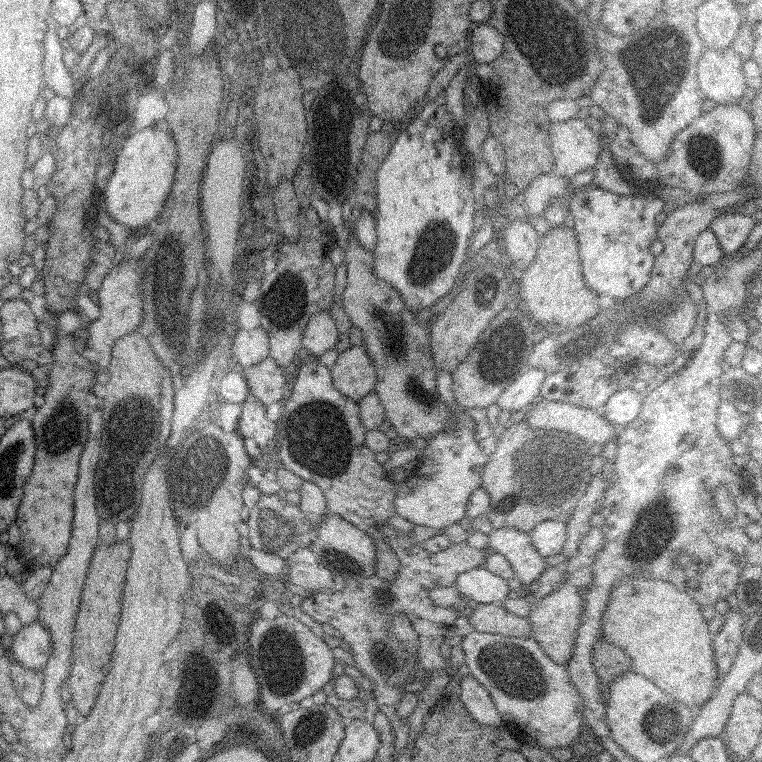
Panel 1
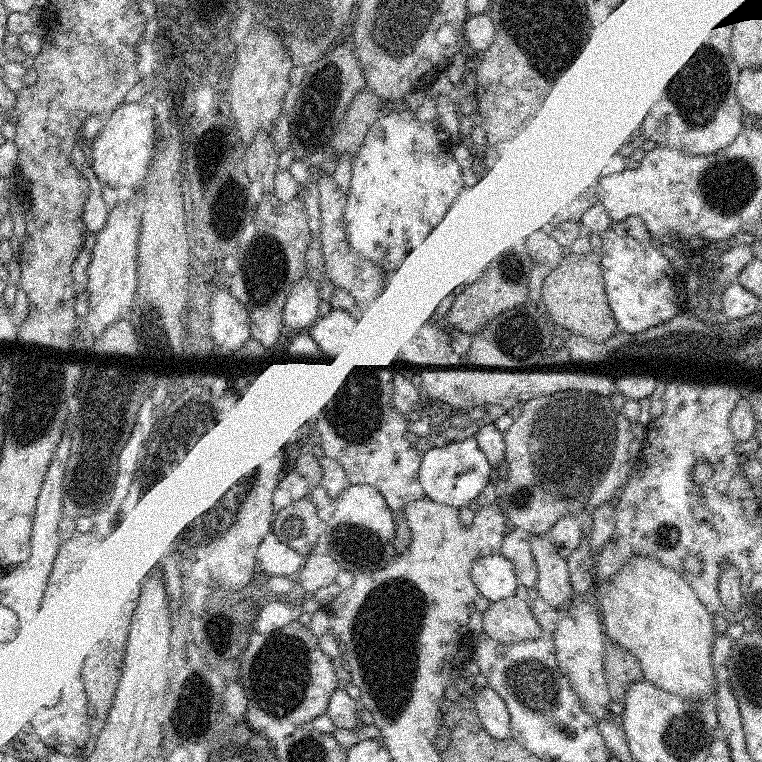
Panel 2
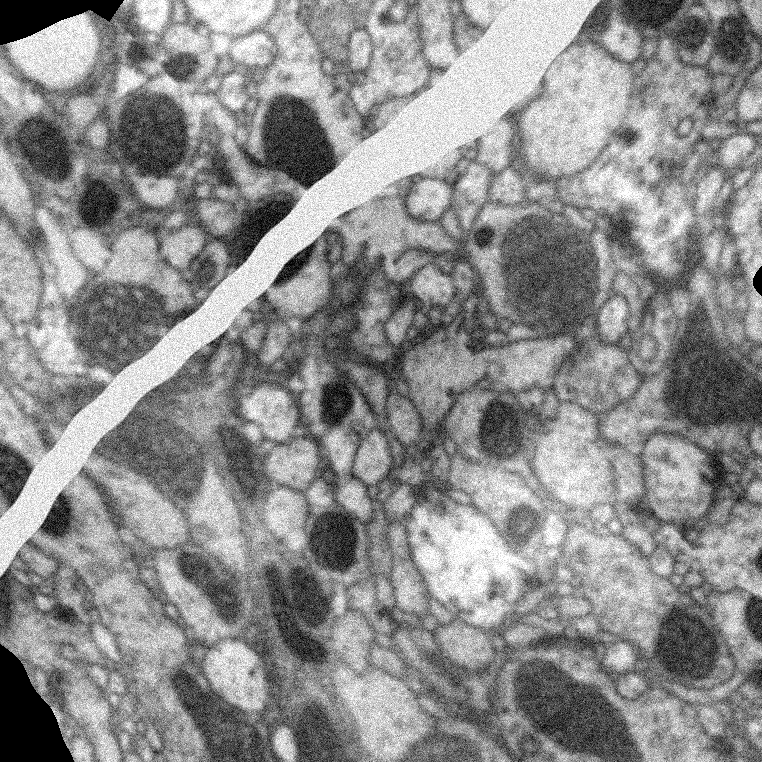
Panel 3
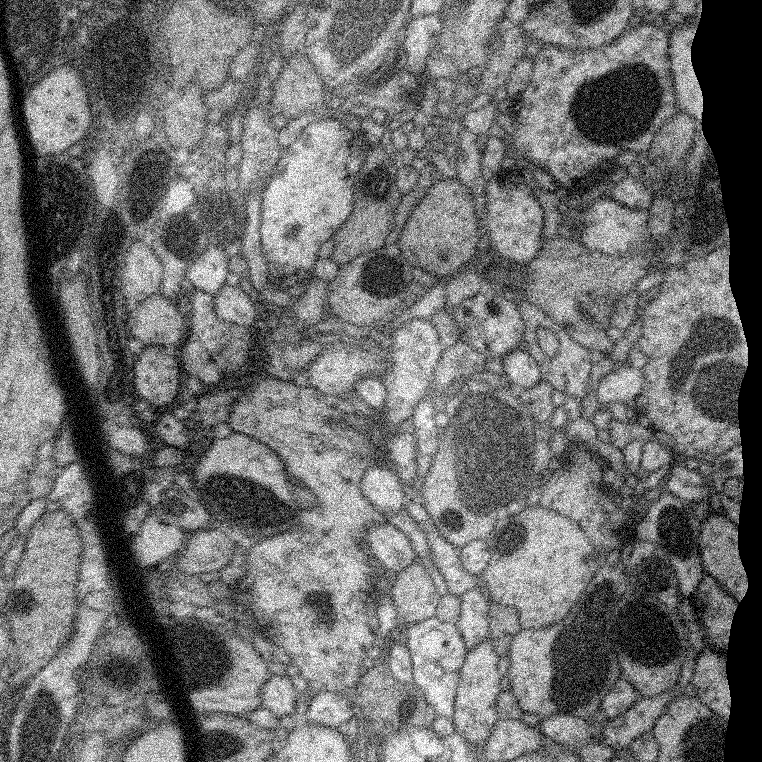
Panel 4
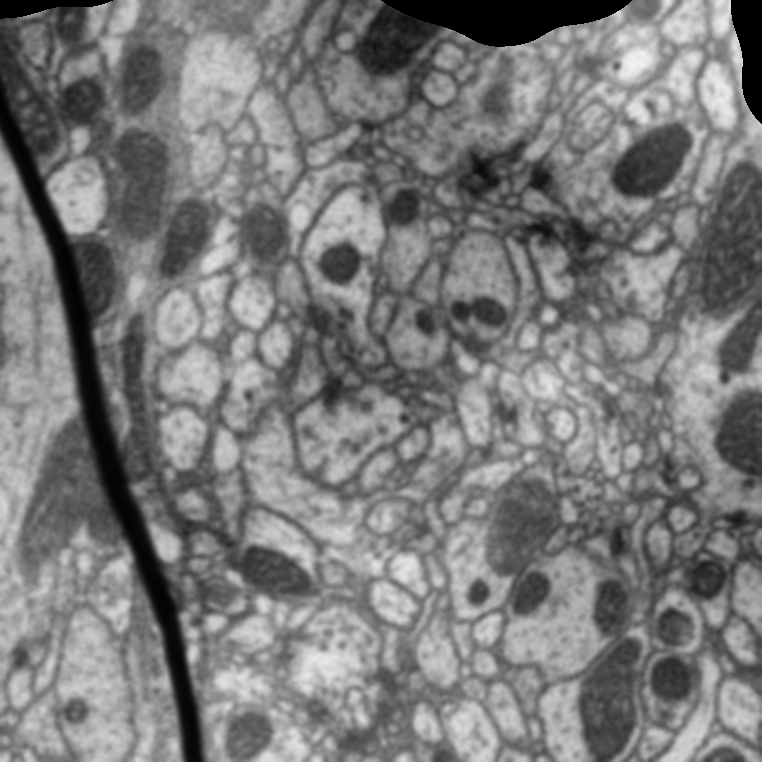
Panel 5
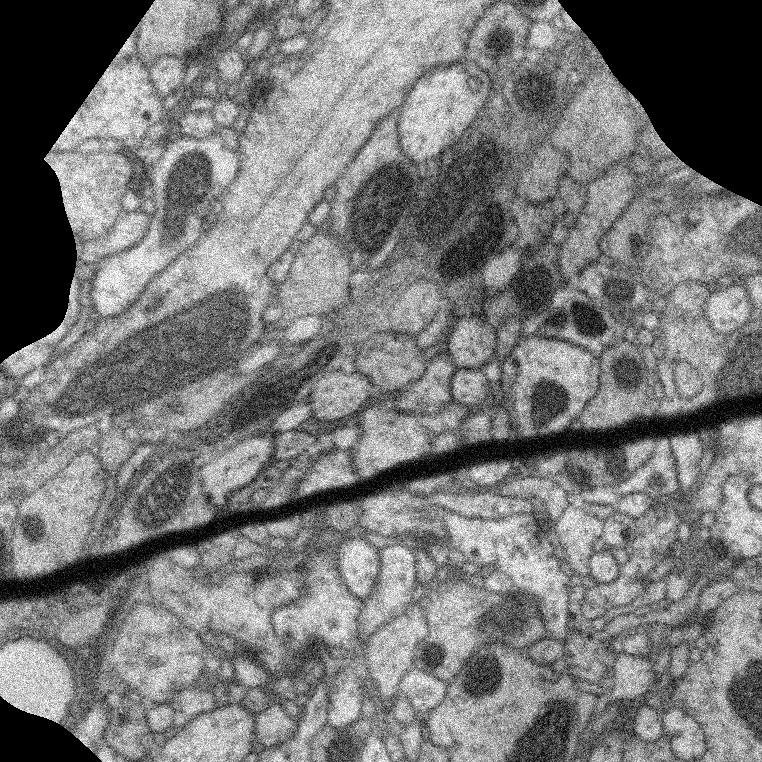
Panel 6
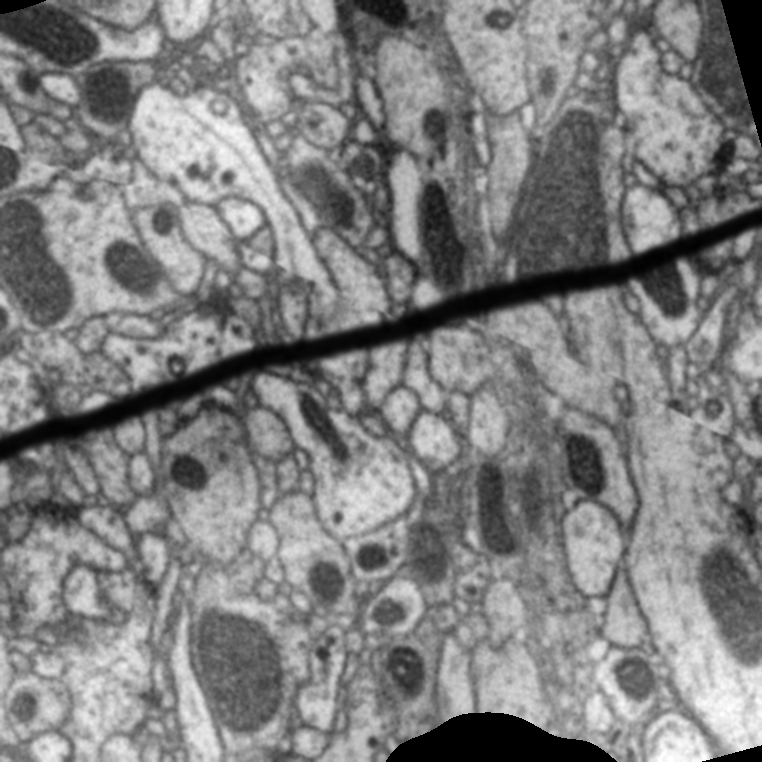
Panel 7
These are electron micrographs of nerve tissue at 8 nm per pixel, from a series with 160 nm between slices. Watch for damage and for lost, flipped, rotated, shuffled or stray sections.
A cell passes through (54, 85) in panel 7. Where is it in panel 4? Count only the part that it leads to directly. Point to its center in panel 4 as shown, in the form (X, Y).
(438, 655)

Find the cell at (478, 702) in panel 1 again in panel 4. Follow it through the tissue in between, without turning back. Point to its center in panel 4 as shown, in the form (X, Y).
(400, 661)

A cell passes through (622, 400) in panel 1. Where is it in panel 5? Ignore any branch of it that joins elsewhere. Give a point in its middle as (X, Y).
(561, 424)

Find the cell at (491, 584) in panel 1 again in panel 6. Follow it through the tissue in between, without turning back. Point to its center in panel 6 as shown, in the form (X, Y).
(358, 562)

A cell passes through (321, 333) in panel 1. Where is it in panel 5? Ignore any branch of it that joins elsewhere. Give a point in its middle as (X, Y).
(253, 300)

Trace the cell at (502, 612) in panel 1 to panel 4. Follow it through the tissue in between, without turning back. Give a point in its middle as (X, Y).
(414, 595)

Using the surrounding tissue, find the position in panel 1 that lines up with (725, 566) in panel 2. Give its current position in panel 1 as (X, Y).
(712, 560)

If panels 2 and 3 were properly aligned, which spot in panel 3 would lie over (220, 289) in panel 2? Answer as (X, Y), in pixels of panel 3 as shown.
(283, 530)

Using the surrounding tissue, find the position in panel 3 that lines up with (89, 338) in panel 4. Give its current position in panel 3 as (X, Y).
(218, 479)

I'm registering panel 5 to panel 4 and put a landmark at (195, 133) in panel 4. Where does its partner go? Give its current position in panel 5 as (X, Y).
(220, 185)

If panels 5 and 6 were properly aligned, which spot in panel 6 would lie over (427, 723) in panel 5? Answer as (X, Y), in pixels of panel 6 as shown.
(337, 725)

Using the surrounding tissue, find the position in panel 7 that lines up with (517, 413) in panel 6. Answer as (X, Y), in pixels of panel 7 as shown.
(347, 420)

